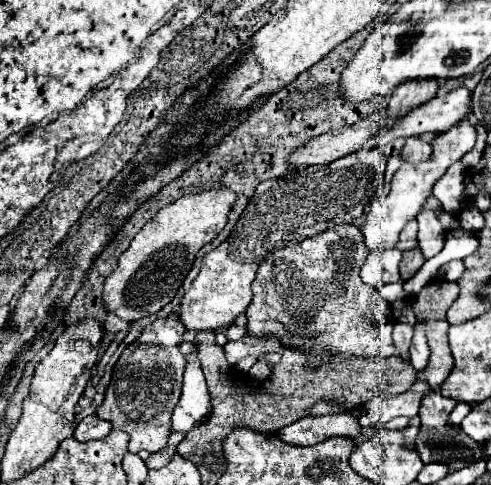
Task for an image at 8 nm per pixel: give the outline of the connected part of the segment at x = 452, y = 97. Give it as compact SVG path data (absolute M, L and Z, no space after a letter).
M465 86L447 92L445 96L435 96L429 102L413 108L401 120L393 124L397 136L417 136L423 132L445 132L455 122L469 114L469 90Z

